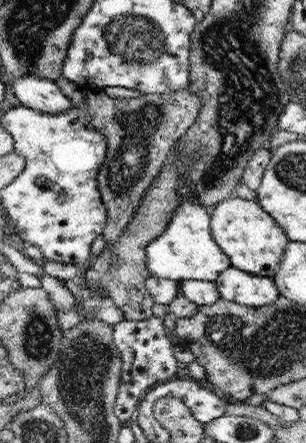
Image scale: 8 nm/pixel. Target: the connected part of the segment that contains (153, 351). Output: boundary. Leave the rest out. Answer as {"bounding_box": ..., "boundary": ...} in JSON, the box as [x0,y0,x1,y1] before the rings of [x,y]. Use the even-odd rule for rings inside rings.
{"bounding_box":[113,315,182,424],"boundary":[[[154,315],[140,321],[124,319],[113,325],[114,346],[122,358],[121,386],[115,400],[114,413],[122,424],[128,424],[135,418],[139,403],[150,389],[182,374],[167,333],[163,318]]]}

